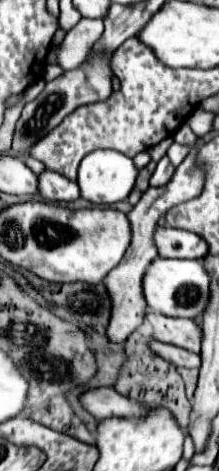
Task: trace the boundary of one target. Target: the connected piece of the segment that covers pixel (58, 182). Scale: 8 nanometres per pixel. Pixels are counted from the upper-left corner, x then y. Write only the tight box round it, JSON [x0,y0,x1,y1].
[39,171,81,203]

